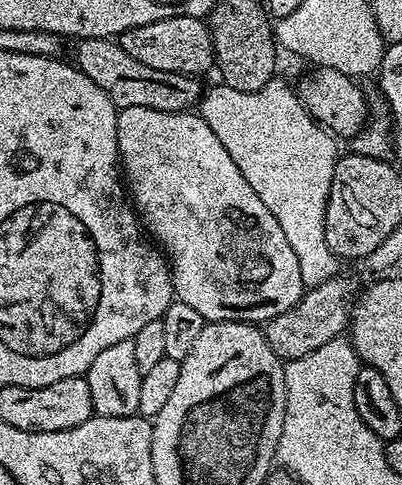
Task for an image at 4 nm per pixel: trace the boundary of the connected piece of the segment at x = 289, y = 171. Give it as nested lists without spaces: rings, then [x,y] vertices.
[[[273,80],[257,92],[237,92],[237,88],[216,84],[202,95],[197,110],[213,128],[217,140],[225,144],[225,152],[233,156],[233,164],[241,168],[249,188],[273,212],[273,220],[297,255],[304,287],[310,288],[340,273],[340,259],[325,244],[325,212],[337,161],[336,139],[299,103],[298,93],[279,81]]]

